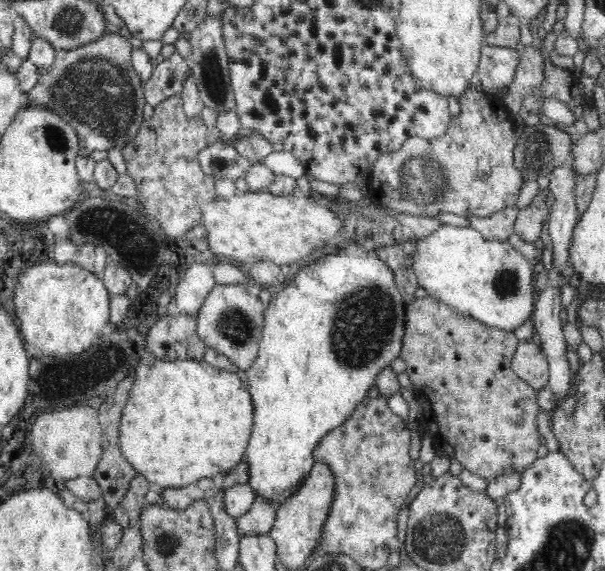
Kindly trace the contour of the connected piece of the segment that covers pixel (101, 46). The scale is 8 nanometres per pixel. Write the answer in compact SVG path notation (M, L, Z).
M105 32L97 41L88 42L71 50L56 50L55 62L43 70L37 85L28 92L27 105L42 105L54 110L65 122L77 131L78 156L90 156L95 150L123 149L136 138L143 125L144 98L141 76L133 68L133 42L117 32Z

